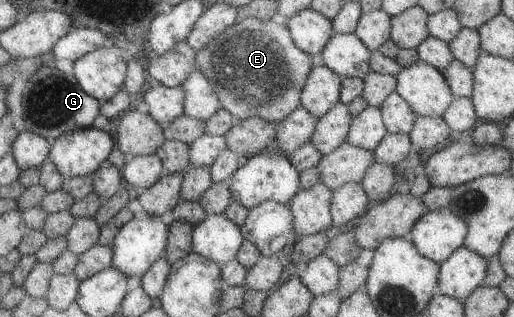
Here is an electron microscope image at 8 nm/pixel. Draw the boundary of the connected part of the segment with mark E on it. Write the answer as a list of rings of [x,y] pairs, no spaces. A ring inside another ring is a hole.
[[[245,17],[227,26],[216,34],[205,46],[194,54],[195,71],[199,71],[212,86],[219,99],[219,106],[225,109],[236,120],[247,117],[259,117],[270,123],[282,121],[292,110],[300,106],[300,92],[306,76],[315,66],[317,60],[299,50],[289,38],[288,28],[271,19]]]

